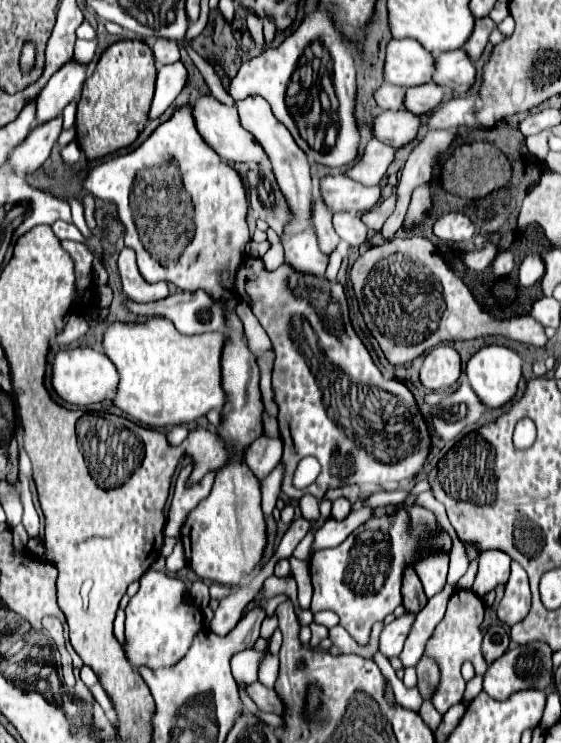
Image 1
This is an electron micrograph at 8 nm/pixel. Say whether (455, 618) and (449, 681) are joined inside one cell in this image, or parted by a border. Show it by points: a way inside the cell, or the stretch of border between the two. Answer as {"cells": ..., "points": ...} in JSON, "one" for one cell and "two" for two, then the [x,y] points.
{"cells":"one","points":[[446,664]]}

